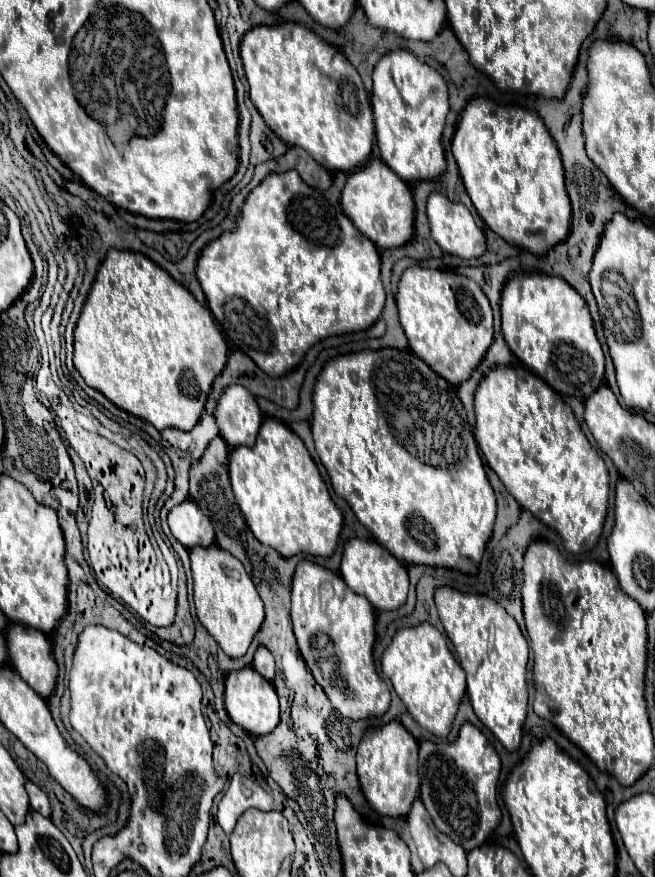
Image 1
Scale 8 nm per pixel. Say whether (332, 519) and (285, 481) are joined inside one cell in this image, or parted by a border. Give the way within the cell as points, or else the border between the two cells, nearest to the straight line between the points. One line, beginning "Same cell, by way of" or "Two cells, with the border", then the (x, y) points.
Same cell, by way of (332, 509), (308, 502), (303, 492)

